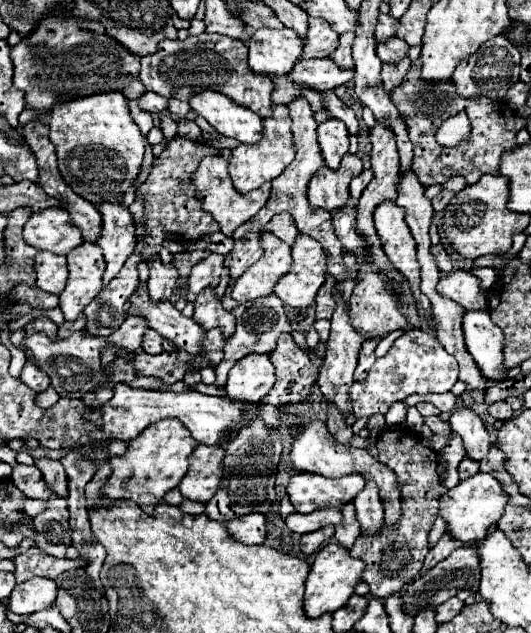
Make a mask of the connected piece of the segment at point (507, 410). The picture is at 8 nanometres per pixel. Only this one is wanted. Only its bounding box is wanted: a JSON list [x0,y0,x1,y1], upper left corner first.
[489,402,515,420]

